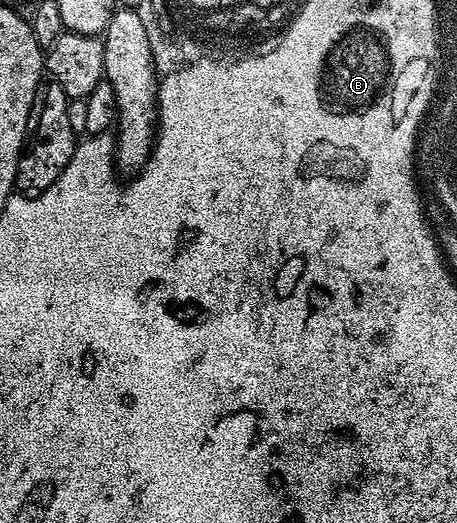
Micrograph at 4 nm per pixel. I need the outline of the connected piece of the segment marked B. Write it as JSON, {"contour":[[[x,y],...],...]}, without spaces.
{"contour":[[[350,25],[330,41],[330,49],[326,49],[322,65],[318,65],[318,105],[322,105],[322,113],[330,113],[330,117],[362,117],[374,105],[382,105],[382,97],[390,97],[390,89],[394,89],[394,57],[390,57],[390,41],[386,41],[382,29],[386,25]]]}

